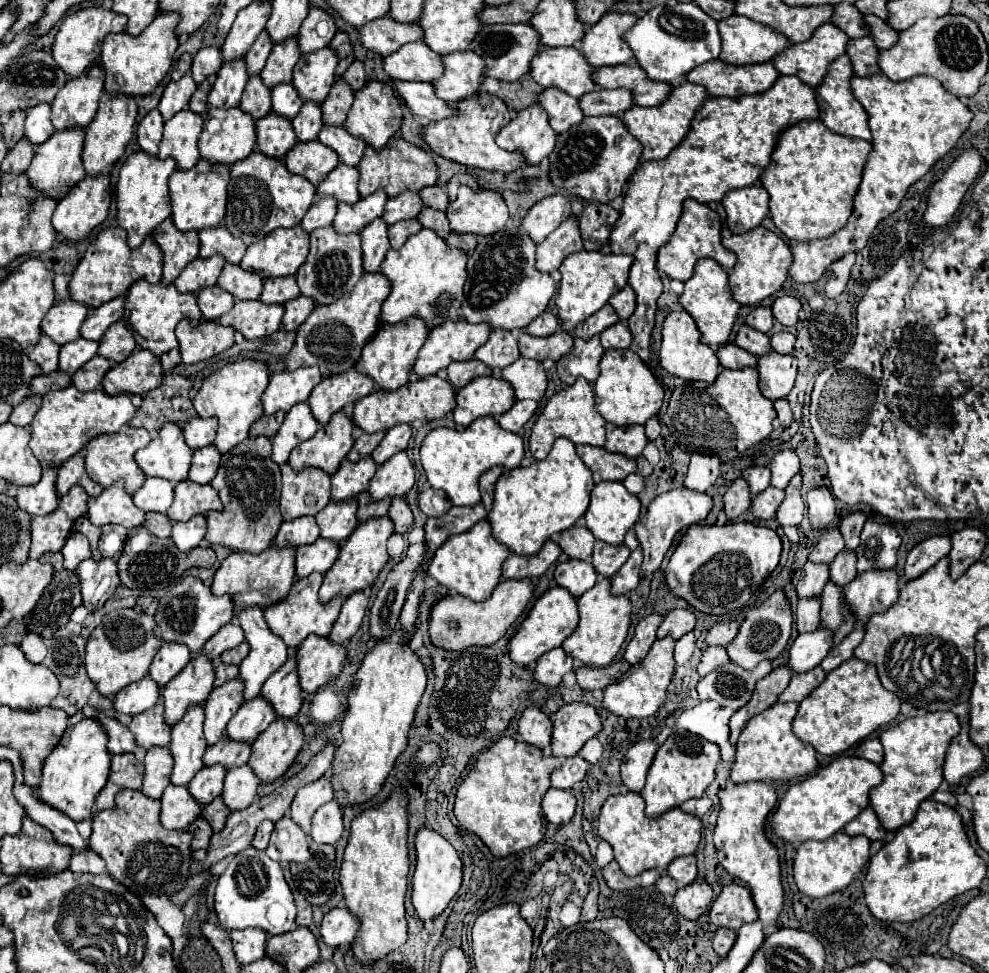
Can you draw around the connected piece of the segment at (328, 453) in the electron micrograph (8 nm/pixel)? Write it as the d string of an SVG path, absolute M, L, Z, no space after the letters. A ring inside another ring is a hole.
M335 413L325 429L319 429L311 439L299 443L289 457L289 465L295 471L317 467L327 475L333 475L341 461L353 447L353 421L343 413Z

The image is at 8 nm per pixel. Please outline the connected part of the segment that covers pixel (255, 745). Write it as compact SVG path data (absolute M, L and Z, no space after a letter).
M275 719L257 737L257 741L251 743L251 757L247 765L261 783L273 783L285 775L303 743L303 731L295 721Z

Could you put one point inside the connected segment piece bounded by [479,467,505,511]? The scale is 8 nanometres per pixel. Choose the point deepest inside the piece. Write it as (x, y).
(488, 481)

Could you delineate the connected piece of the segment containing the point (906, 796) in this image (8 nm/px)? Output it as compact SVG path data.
M935 711L923 717L909 717L879 735L885 757L879 765L883 781L871 789L869 801L887 831L897 831L915 819L921 801L929 799L943 781L943 759L947 745L959 733L959 719L949 711Z

